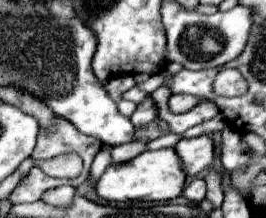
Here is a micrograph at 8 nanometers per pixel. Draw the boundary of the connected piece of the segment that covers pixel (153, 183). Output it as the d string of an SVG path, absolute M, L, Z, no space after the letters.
M174 148L162 150L146 150L134 160L126 164L112 164L106 168L102 178L96 184L96 192L100 198L108 202L126 202L126 200L146 200L146 202L166 202L174 200L182 194L186 184L186 172L182 168L182 160Z

